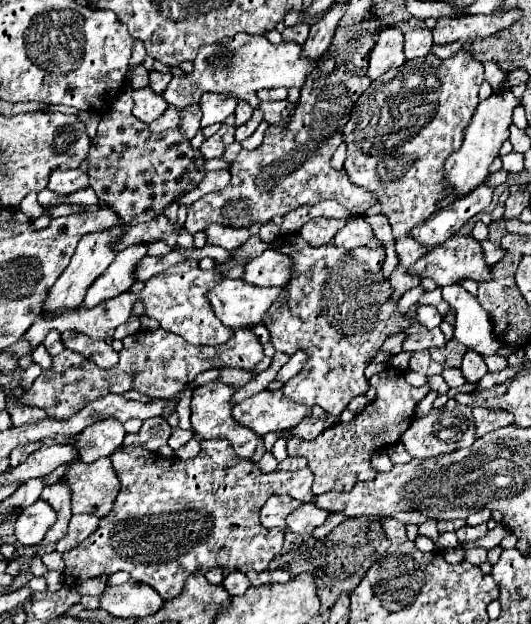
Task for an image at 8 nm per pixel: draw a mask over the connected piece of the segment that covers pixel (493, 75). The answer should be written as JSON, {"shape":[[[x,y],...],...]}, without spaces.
{"shape":[[[482,62],[484,70],[486,70],[486,80],[492,84],[494,90],[502,88],[502,80],[504,80],[504,72],[494,64],[494,62]]]}

